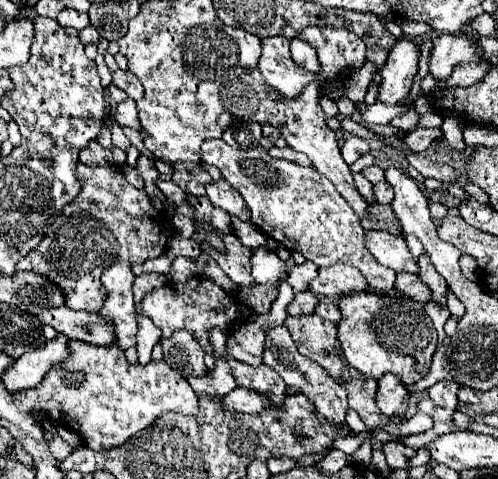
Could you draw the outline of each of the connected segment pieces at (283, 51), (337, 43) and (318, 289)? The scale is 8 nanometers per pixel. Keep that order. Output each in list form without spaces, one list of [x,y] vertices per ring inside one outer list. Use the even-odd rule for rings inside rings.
[[[275,36],[275,38],[265,38],[263,40],[263,54],[259,58],[259,70],[261,70],[261,74],[263,74],[263,78],[265,78],[265,82],[269,86],[273,86],[277,92],[281,92],[281,94],[285,94],[289,98],[297,96],[299,90],[307,82],[313,82],[313,78],[315,78],[311,72],[307,72],[305,68],[301,68],[301,66],[297,66],[293,62],[291,52],[289,52],[289,40],[283,38],[283,36]]]
[[[309,26],[301,38],[309,42],[321,62],[321,72],[315,78],[317,84],[323,84],[323,78],[345,78],[343,70],[347,66],[361,68],[365,64],[365,44],[353,32],[333,26]]]
[[[329,266],[319,268],[315,280],[309,282],[309,290],[319,298],[343,298],[351,292],[367,290],[367,280],[351,266]]]

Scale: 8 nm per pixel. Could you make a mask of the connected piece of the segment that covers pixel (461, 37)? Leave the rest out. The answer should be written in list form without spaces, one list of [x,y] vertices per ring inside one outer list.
[[[439,34],[433,38],[433,48],[429,52],[429,74],[435,80],[447,80],[455,64],[471,62],[475,58],[481,58],[481,54],[469,34]]]

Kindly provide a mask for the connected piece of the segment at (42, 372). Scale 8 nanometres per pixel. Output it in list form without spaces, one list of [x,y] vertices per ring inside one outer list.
[[[59,334],[57,338],[49,340],[43,348],[31,350],[23,354],[23,358],[15,360],[11,370],[3,374],[3,384],[9,392],[15,390],[27,390],[43,382],[47,372],[69,358],[69,338],[65,334]]]

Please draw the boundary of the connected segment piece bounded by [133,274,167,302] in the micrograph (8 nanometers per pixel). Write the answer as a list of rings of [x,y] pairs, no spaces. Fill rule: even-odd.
[[[141,274],[135,278],[135,286],[133,286],[133,294],[135,294],[135,302],[139,302],[139,298],[143,298],[143,294],[149,294],[155,286],[163,286],[167,282],[165,274]]]

